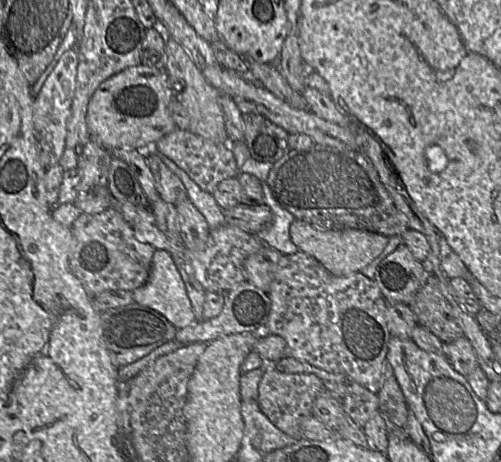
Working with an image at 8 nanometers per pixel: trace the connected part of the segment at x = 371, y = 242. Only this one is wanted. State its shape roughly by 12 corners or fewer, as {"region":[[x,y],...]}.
{"region":[[297,219],[300,252],[337,277],[360,272],[389,237],[359,229],[319,230]]}

